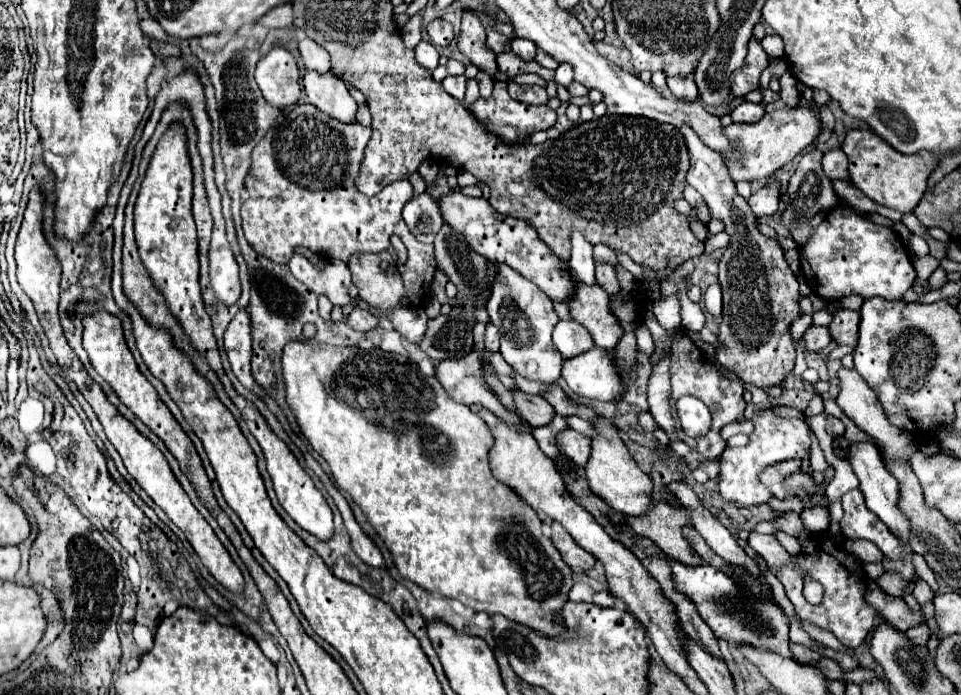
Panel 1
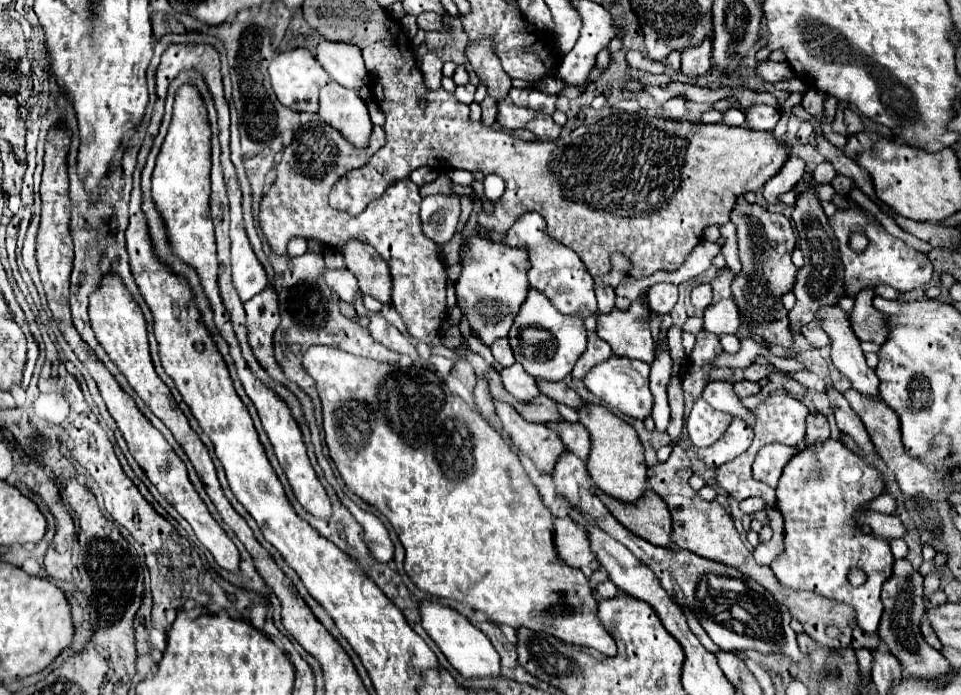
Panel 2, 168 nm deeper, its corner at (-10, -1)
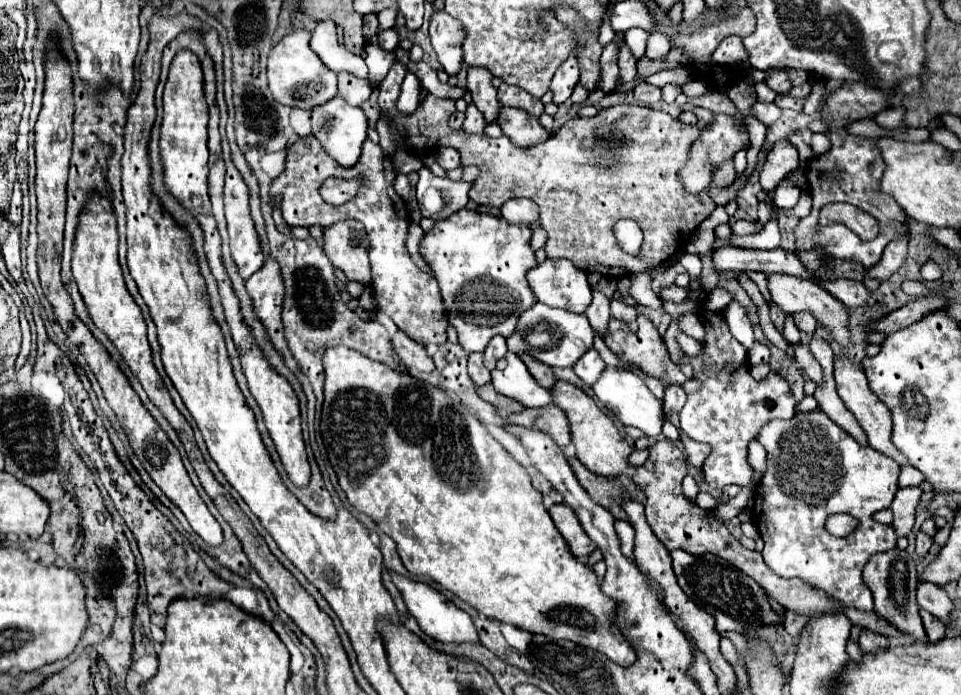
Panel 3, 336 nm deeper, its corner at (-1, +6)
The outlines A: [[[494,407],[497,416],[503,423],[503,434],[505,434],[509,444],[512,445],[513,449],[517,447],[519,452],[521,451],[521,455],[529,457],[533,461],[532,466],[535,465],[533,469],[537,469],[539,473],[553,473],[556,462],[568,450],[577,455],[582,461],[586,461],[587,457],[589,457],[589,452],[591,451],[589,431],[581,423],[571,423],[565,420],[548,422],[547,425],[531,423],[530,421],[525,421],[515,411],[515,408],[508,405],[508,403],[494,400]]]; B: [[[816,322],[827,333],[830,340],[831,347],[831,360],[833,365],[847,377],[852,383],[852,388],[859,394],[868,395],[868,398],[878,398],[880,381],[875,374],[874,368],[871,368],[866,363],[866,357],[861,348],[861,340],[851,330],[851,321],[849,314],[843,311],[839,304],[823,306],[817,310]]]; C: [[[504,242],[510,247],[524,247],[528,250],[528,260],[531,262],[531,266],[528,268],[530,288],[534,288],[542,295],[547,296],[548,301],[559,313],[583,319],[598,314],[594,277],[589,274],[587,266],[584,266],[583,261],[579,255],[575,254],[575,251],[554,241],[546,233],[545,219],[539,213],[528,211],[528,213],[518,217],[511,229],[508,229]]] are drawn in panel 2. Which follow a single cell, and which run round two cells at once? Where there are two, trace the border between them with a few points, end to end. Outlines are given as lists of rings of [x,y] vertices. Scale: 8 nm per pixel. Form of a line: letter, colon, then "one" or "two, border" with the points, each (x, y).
A: two, border (547, 424), (560, 438), (567, 450)
B: one
C: one

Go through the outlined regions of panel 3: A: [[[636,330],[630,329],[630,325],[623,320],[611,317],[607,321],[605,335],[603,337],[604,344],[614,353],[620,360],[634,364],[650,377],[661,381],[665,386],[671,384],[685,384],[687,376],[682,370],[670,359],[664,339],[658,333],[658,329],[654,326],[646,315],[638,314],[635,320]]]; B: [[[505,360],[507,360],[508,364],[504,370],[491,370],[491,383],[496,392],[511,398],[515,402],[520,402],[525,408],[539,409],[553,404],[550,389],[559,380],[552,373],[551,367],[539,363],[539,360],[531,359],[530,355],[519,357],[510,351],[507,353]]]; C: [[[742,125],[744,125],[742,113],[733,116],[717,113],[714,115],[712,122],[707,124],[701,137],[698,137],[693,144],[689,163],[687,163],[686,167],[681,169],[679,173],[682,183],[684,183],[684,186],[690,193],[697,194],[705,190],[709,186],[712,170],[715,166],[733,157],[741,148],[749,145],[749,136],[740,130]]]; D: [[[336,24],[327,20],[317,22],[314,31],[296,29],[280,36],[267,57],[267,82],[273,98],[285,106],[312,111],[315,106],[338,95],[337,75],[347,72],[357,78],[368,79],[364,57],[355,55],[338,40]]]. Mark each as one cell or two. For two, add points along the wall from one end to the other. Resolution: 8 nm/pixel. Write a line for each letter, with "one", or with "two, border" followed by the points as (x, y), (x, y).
A: one
B: two, border (521, 357), (521, 361), (530, 374), (543, 387), (549, 389)
C: one
D: two, border (311, 31), (309, 46), (317, 57), (336, 75)

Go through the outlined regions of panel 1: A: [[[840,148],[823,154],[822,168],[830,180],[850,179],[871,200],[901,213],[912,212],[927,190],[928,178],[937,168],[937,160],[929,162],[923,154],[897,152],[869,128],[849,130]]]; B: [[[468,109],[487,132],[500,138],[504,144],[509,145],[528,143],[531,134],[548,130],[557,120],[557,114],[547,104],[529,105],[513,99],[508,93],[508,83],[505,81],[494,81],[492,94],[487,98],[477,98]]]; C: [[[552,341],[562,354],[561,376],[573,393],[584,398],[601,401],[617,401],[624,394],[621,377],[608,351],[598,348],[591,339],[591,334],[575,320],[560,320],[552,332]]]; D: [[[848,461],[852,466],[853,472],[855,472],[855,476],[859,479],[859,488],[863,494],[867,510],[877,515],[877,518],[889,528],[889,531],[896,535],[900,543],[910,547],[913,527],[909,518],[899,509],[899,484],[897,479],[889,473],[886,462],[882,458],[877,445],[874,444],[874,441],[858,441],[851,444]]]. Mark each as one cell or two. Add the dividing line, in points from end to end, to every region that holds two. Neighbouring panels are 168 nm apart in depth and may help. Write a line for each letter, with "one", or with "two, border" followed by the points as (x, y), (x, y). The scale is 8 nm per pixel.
A: two, border (840, 147), (847, 158), (847, 174), (849, 178)
B: one
C: two, border (594, 347), (579, 353), (564, 359)
D: one

